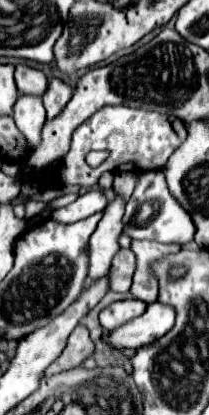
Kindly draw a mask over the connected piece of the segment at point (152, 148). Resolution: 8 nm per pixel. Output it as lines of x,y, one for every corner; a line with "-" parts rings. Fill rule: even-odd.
103,106
91,118
87,118
81,126
75,128
71,136
71,148
61,160
59,170
59,186
95,186
103,172
141,172
141,170
161,170
169,156
179,148
185,140
183,122
169,118
167,114
159,114
155,110
141,110
129,106
-
93,150
109,152
107,160
97,168
91,168
85,162
85,156

